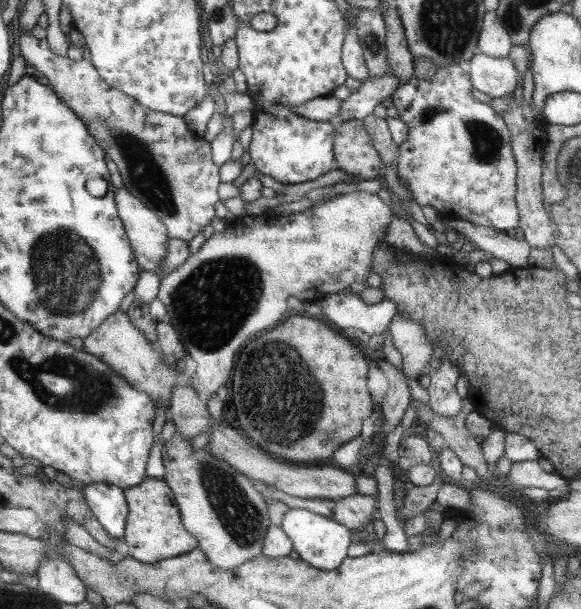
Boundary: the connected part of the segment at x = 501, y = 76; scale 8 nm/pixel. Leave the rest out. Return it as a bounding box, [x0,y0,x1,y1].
[465,52,519,98]

